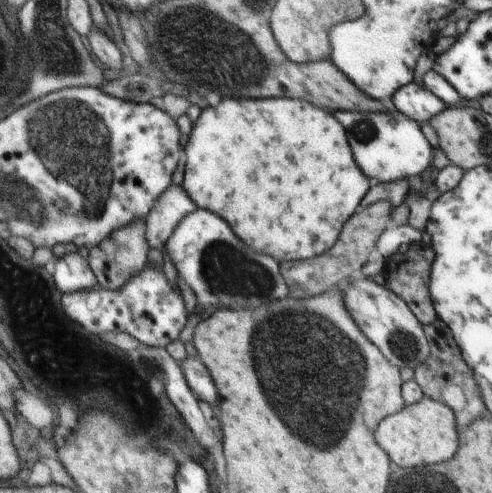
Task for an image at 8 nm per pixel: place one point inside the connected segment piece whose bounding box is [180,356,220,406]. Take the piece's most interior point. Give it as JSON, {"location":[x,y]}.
{"location":[197,375]}

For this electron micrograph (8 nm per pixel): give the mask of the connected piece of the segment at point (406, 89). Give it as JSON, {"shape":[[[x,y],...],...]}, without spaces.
{"shape":[[[414,81],[401,86],[391,96],[389,102],[408,119],[417,122],[419,126],[448,107],[433,92]]]}

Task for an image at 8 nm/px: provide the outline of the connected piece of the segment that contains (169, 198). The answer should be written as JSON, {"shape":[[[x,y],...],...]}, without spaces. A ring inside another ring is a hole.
{"shape":[[[183,184],[181,187],[169,187],[145,220],[145,239],[149,250],[160,250],[180,219],[196,209],[197,205],[183,189]]]}

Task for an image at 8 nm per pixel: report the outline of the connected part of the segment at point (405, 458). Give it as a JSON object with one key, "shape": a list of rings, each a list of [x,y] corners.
{"shape":[[[423,397],[420,402],[405,405],[400,412],[387,416],[376,429],[376,442],[400,468],[416,468],[450,460],[459,445],[458,424],[447,404]]]}

